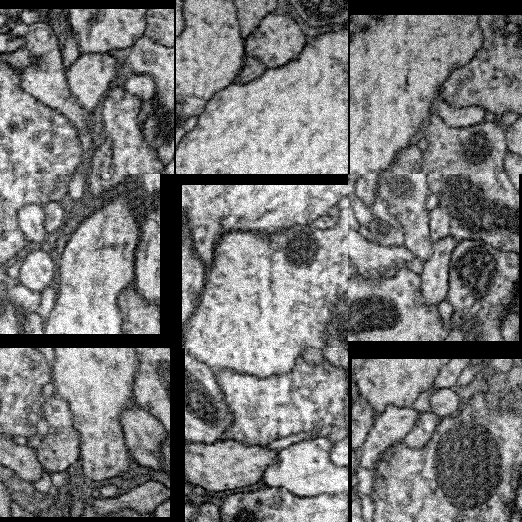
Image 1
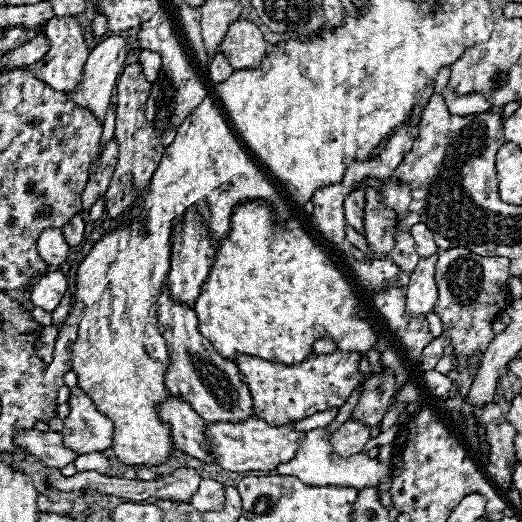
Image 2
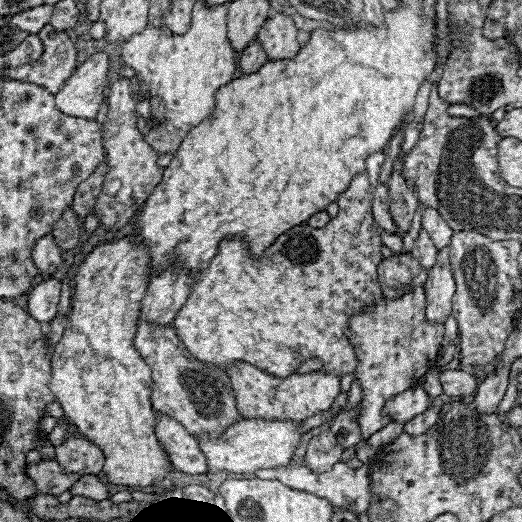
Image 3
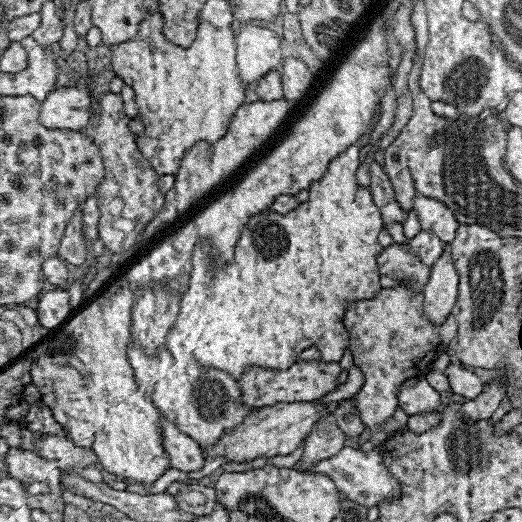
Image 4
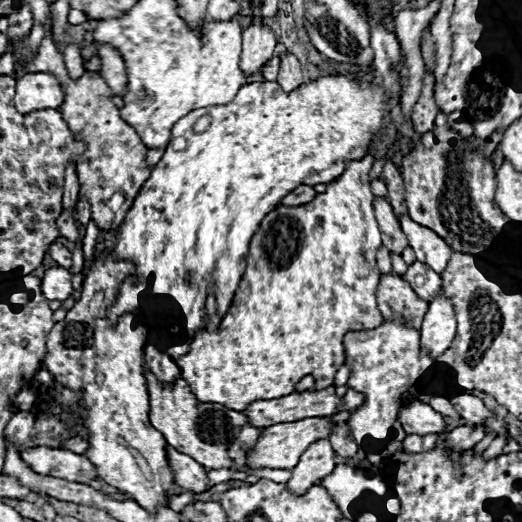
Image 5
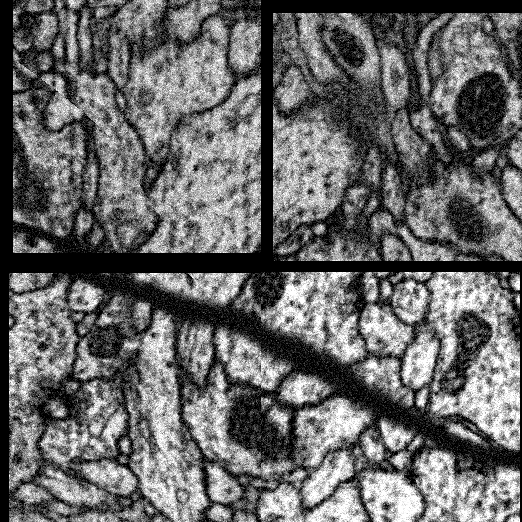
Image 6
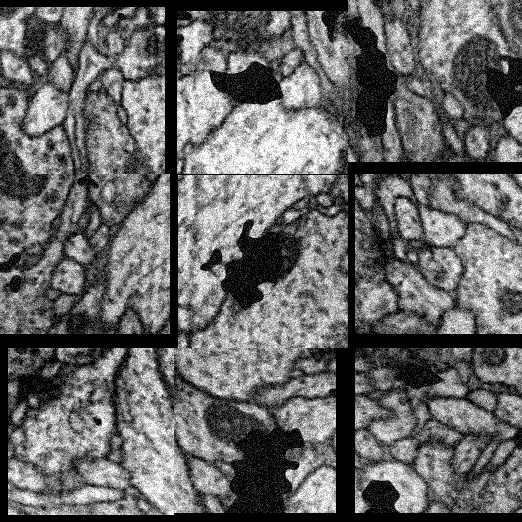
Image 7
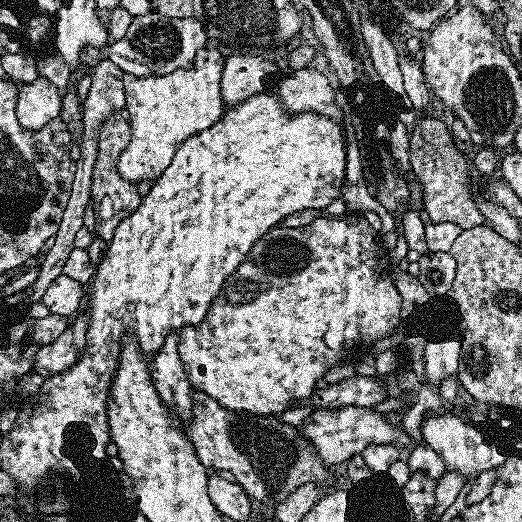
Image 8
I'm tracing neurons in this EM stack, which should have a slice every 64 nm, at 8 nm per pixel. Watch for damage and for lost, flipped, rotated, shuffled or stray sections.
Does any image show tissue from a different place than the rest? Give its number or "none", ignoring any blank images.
none

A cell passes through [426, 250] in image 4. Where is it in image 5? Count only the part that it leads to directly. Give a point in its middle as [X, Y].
[425, 282]

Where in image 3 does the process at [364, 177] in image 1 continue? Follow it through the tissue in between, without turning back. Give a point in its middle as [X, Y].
[383, 216]

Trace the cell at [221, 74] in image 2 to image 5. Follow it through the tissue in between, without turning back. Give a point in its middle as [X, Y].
[270, 72]

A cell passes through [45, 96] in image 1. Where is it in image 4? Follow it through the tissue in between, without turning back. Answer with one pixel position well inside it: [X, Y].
[38, 80]

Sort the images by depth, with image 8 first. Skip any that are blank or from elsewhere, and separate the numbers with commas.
8, 7, 6, 5, 4, 3, 2, 1

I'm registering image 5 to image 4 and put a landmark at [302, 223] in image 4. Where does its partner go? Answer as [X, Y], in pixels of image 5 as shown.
[319, 215]

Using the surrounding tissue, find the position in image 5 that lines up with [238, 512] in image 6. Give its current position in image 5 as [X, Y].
[214, 504]

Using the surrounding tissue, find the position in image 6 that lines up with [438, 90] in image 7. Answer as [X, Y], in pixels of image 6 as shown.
[441, 127]

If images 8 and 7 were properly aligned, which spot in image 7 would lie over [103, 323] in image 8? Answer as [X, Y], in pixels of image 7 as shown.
[107, 309]

